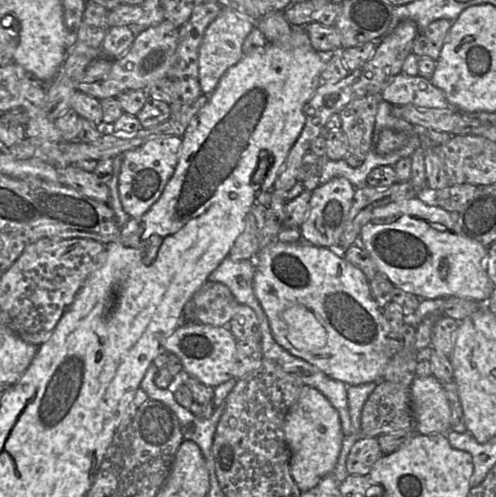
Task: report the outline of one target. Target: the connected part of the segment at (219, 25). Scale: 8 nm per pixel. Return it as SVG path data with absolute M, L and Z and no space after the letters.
M224 8L218 17L205 30L199 48L198 67L199 83L202 93L209 96L217 87L220 78L244 56L244 40L256 26L247 15L238 15L235 11Z

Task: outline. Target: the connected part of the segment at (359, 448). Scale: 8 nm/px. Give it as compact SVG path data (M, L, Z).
M360 438L352 447L346 462L350 475L368 475L373 465L384 456L377 438Z

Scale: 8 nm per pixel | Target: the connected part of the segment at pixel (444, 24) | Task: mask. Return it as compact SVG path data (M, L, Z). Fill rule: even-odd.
M438 19L426 29L420 31L413 45L413 52L418 56L428 56L437 61L444 41L453 25L453 21Z

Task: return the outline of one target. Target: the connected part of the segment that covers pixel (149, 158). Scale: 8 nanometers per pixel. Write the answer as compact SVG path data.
M162 136L123 153L119 175L119 196L130 218L143 216L160 198L178 163L182 137Z

